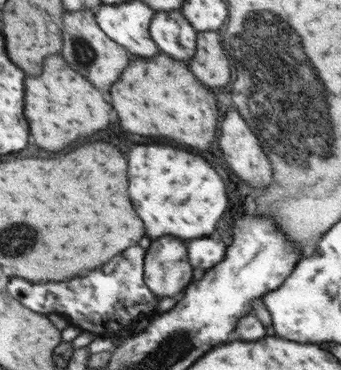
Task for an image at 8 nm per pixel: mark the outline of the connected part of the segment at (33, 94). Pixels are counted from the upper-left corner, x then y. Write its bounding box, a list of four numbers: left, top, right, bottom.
[24,55,112,151]

